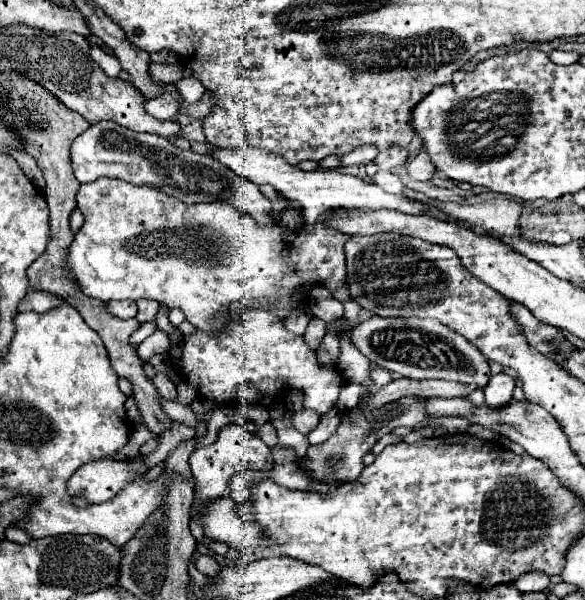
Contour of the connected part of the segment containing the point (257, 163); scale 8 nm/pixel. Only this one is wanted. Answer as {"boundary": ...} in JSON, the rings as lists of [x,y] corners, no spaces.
{"boundary":[[[222,148],[216,150],[212,154],[212,158],[216,158],[218,162],[222,162],[224,166],[228,166],[230,170],[234,170],[236,174],[240,174],[242,178],[254,182],[254,184],[270,184],[274,186],[282,196],[286,196],[288,200],[300,202],[302,204],[302,214],[304,214],[304,226],[310,232],[312,226],[316,224],[318,216],[326,210],[332,208],[394,208],[394,210],[402,210],[406,214],[428,214],[428,210],[424,210],[420,206],[418,200],[414,198],[400,198],[394,194],[388,194],[384,190],[380,190],[376,184],[364,182],[356,176],[348,176],[342,174],[338,170],[314,170],[314,172],[304,172],[296,166],[290,166],[286,160],[266,152],[266,150],[258,150],[258,148]]]}

